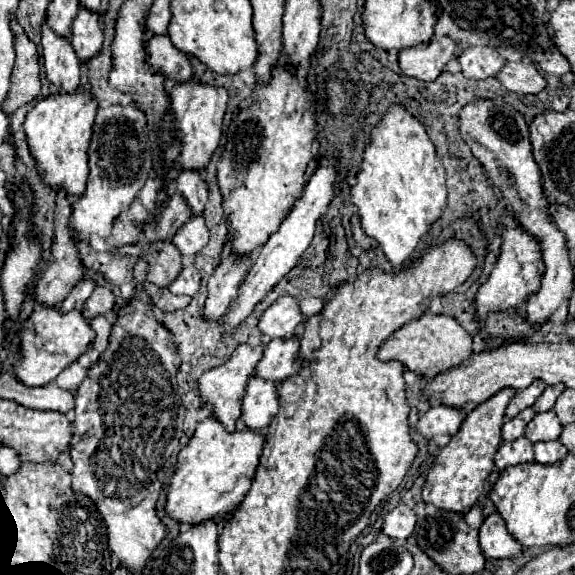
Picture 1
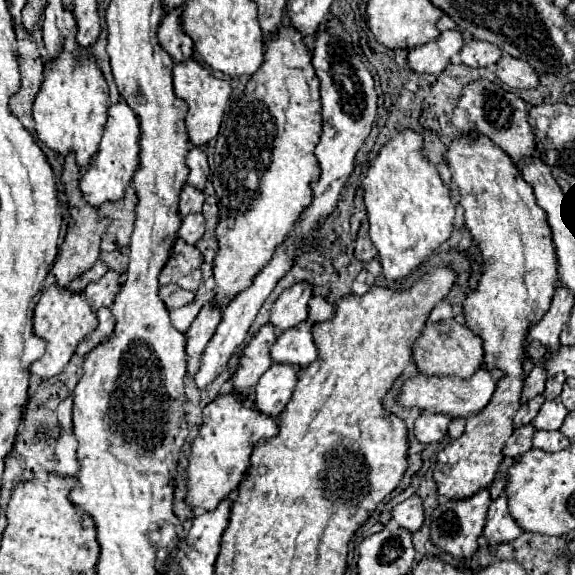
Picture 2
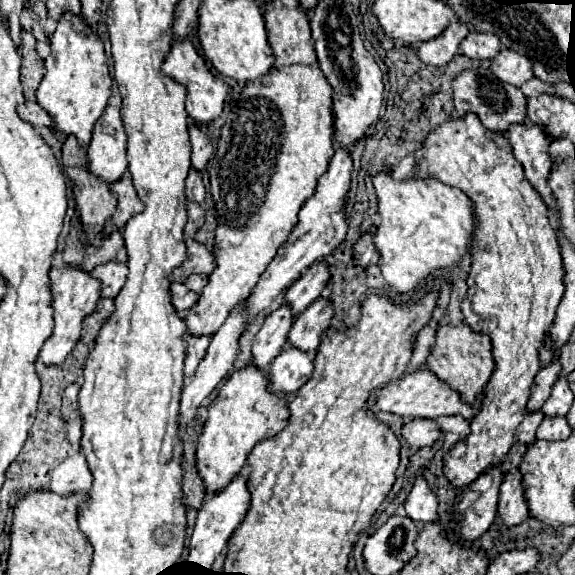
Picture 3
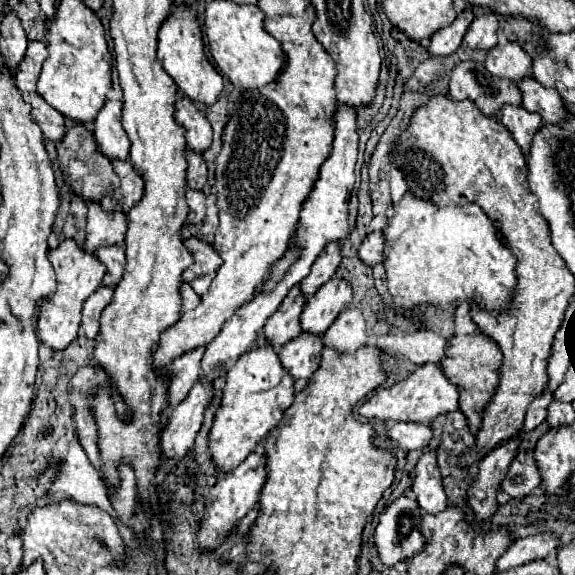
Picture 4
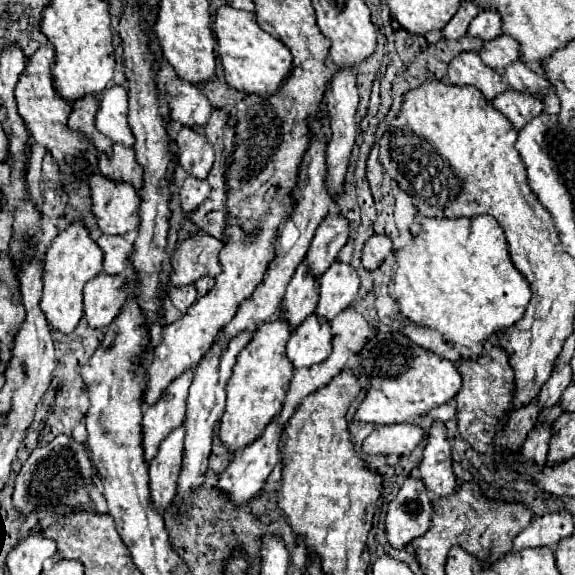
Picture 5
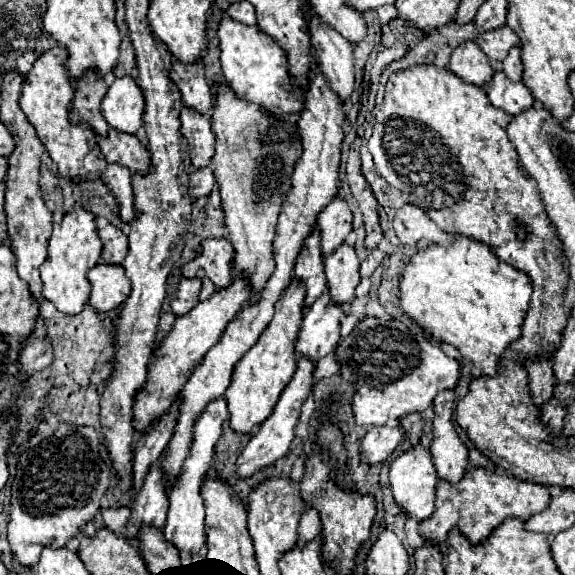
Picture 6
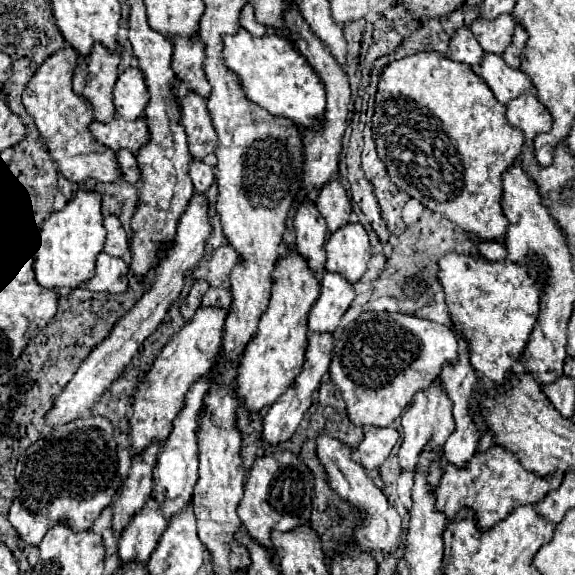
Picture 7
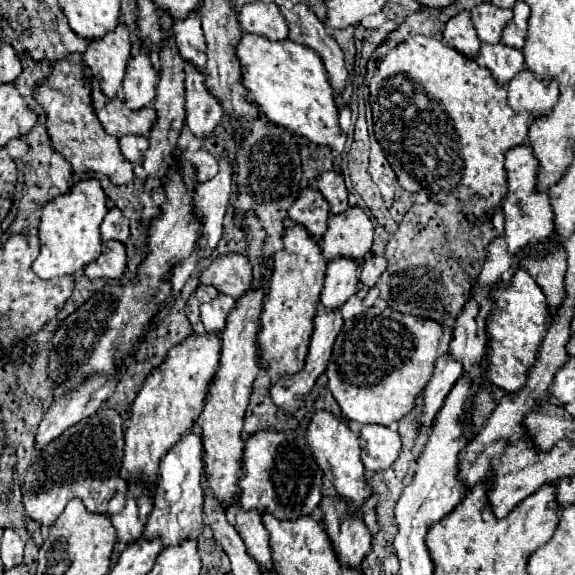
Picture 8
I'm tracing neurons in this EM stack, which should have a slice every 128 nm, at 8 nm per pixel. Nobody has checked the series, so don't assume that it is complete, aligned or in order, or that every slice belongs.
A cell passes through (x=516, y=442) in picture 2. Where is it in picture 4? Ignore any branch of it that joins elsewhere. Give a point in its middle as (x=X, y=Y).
(x=536, y=414)

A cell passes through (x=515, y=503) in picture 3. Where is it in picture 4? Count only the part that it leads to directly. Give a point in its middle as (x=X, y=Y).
(x=522, y=479)

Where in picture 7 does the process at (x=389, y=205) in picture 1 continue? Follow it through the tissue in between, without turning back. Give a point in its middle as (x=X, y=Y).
(x=495, y=304)

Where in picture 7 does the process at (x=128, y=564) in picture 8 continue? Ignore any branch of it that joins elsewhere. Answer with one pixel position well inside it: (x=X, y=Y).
(x=140, y=539)

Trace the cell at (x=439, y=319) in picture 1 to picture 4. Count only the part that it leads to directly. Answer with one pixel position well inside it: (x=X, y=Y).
(x=473, y=362)

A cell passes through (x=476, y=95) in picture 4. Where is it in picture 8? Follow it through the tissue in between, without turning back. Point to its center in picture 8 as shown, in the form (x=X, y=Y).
(x=459, y=33)

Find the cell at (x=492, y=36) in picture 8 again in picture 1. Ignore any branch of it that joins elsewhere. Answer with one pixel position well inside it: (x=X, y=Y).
(x=517, y=77)

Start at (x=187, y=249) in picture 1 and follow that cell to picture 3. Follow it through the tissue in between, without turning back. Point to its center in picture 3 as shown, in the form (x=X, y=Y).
(x=196, y=214)

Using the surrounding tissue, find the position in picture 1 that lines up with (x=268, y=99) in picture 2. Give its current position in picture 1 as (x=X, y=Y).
(x=268, y=99)

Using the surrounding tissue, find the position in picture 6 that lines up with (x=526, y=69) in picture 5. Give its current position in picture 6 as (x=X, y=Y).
(x=526, y=69)

